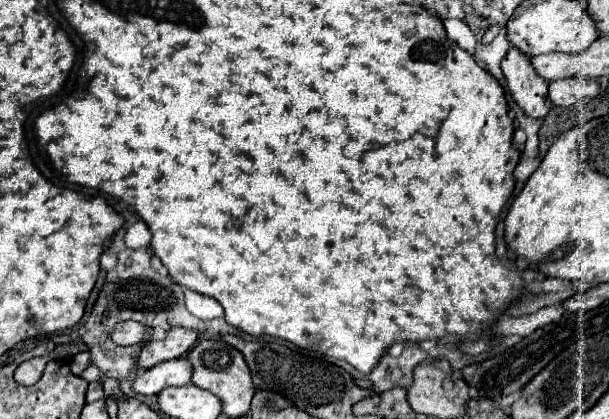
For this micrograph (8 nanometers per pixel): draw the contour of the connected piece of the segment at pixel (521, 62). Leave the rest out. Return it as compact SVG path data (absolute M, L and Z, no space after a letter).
M510 47L508 55L502 61L502 73L506 77L512 99L524 109L530 117L544 117L550 111L548 85L546 79L536 75L530 57L520 49Z

